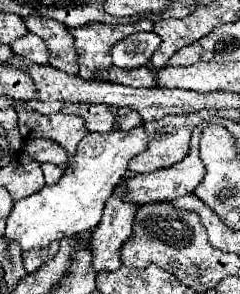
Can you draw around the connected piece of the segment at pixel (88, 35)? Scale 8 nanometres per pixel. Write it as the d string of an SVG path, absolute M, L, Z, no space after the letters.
M144 18L138 20L136 24L86 24L80 28L70 28L76 40L78 62L80 62L78 76L84 80L98 78L100 72L112 66L110 48L116 42L124 40L128 34L140 30L152 30L152 22Z

